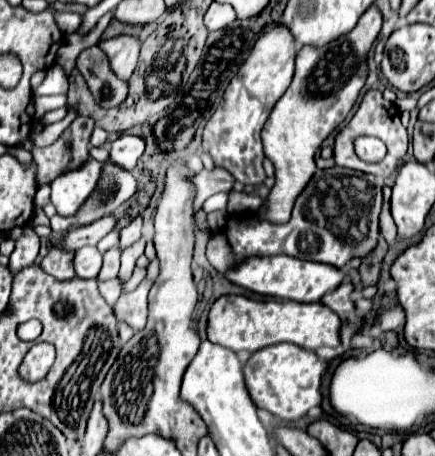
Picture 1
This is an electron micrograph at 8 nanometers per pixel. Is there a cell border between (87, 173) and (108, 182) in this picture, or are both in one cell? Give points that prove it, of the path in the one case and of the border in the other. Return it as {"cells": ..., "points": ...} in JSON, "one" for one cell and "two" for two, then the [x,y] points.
{"cells":"two","points":[[57,214],[65,217],[75,215],[79,207],[85,203],[89,195],[95,190],[101,176],[103,164]]}

